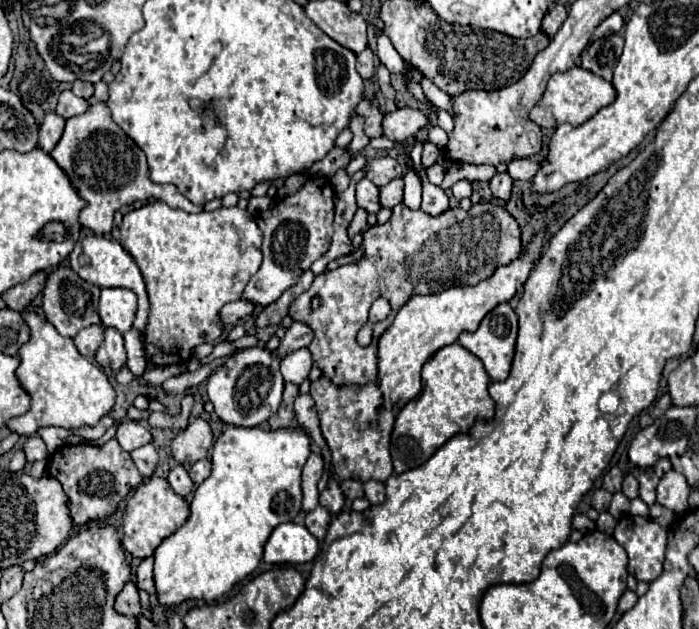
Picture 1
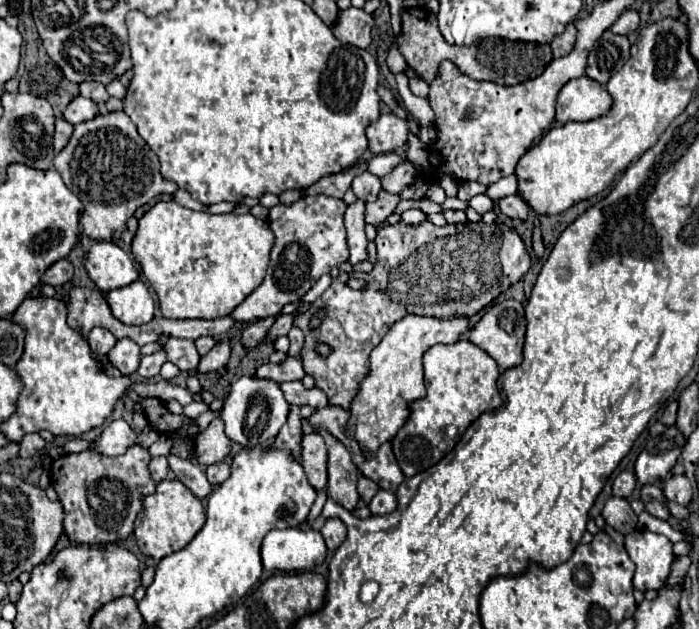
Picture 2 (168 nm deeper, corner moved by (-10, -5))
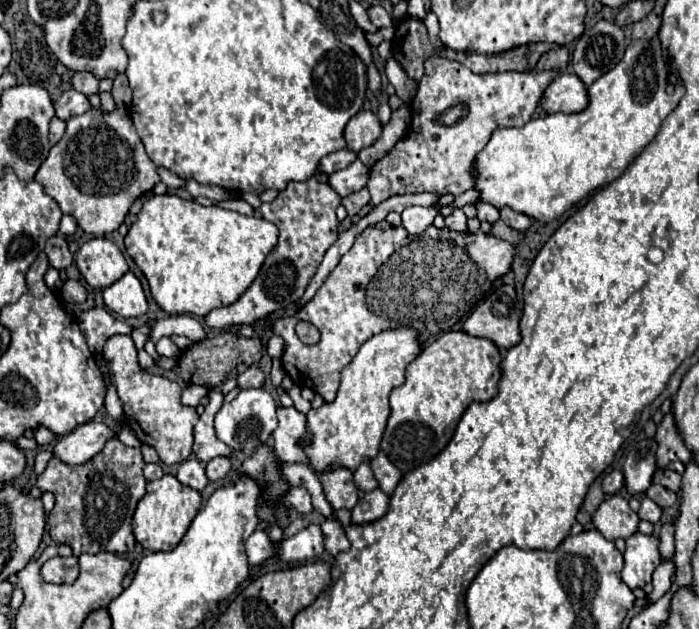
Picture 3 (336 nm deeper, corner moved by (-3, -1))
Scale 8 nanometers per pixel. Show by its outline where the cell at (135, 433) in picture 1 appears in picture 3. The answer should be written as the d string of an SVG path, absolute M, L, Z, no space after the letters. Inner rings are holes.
M89 421L85 425L79 425L75 431L63 435L53 449L53 455L69 465L81 465L95 457L113 437L115 431L107 423Z

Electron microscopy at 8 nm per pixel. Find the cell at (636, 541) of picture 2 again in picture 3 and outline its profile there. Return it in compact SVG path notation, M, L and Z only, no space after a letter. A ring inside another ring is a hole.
M637 531L627 537L625 543L625 567L621 571L621 579L631 589L643 589L647 583L651 583L651 575L661 563L659 537L643 535Z

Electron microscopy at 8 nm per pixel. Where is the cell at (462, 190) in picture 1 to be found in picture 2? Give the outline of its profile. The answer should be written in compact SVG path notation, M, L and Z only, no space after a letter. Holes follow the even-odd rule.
M476 195L476 197L470 199L470 207L472 207L474 211L478 211L480 215L484 215L486 211L492 211L494 203L492 203L492 199L488 199L486 195Z

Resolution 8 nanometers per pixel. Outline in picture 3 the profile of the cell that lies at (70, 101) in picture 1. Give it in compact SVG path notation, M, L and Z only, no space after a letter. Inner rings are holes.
M75 89L65 91L65 93L59 97L59 101L55 103L55 115L57 115L59 119L63 119L63 121L67 121L67 119L71 119L71 117L75 117L75 115L83 115L83 113L87 113L89 109L91 109L89 99L87 99L83 93L75 91Z

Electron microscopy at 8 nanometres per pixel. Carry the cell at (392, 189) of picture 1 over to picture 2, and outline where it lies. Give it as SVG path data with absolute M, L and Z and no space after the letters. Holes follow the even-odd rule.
M380 191L376 201L366 203L365 222L374 227L380 227L394 213L394 207L398 205L398 201L400 201L400 195Z

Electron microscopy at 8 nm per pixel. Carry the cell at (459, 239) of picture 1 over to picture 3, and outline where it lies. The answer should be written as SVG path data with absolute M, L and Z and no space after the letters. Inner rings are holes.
M375 225L367 227L355 239L353 247L341 257L339 265L333 269L333 275L327 277L317 295L291 319L275 321L273 333L285 339L285 351L281 355L283 369L295 385L309 387L315 393L319 393L325 399L325 403L331 403L337 393L339 375L343 367L351 363L351 359L367 339L381 333L383 329L393 327L415 327L419 331L421 341L427 341L427 333L439 335L443 331L449 331L461 317L469 315L479 301L483 301L493 283L511 269L513 259L513 245L495 237L493 233L461 233L447 227L437 229L435 225L431 225L423 233L411 235L403 225L387 227L385 231L381 231ZM299 319L313 323L321 333L321 341L311 349L299 349L299 337L295 335L295 323Z

